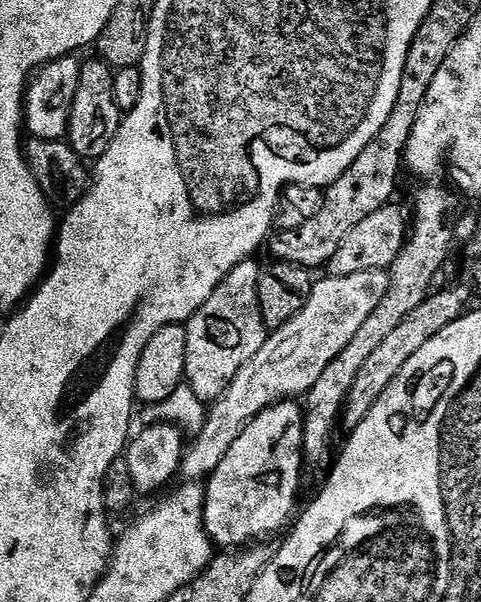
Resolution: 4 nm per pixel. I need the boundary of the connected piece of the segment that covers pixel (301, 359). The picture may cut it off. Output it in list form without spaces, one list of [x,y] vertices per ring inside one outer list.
[[[384,269],[359,271],[359,275],[343,275],[342,277],[325,275],[322,277],[322,281],[321,278],[314,280],[313,290],[303,311],[299,311],[299,315],[295,315],[295,319],[291,319],[291,323],[272,330],[266,336],[263,347],[259,347],[259,351],[255,351],[255,355],[251,355],[251,359],[247,359],[247,363],[243,363],[243,367],[239,367],[239,375],[235,375],[235,379],[231,379],[227,391],[223,391],[219,400],[208,406],[203,427],[192,440],[194,441],[193,446],[190,449],[188,446],[184,450],[181,459],[179,473],[180,476],[185,476],[186,482],[201,483],[209,478],[215,471],[215,467],[219,467],[219,463],[223,463],[223,455],[227,455],[227,451],[231,451],[231,443],[235,443],[235,439],[239,439],[239,435],[244,431],[246,425],[255,420],[264,409],[278,405],[280,401],[300,398],[308,393],[311,387],[315,387],[315,379],[319,379],[319,375],[323,375],[323,371],[327,371],[327,367],[333,362],[335,355],[339,355],[339,351],[343,351],[343,347],[347,347],[347,343],[351,343],[351,338],[359,331],[359,327],[363,327],[367,315],[371,315],[371,311],[375,311],[375,307],[379,307],[379,299],[383,299],[383,295],[387,295],[389,286],[389,274]]]

